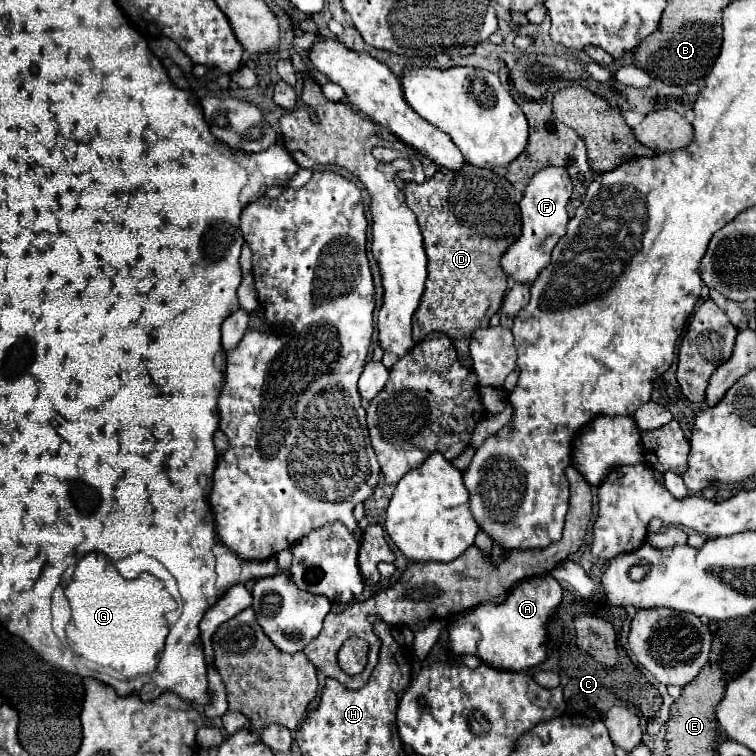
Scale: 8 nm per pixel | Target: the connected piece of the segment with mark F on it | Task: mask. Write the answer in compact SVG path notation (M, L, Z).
M545 167L531 177L519 203L523 221L521 235L501 257L501 271L507 275L507 279L519 285L533 285L539 279L541 271L551 263L553 247L567 233L567 203L571 199L571 193L573 183L563 167Z

